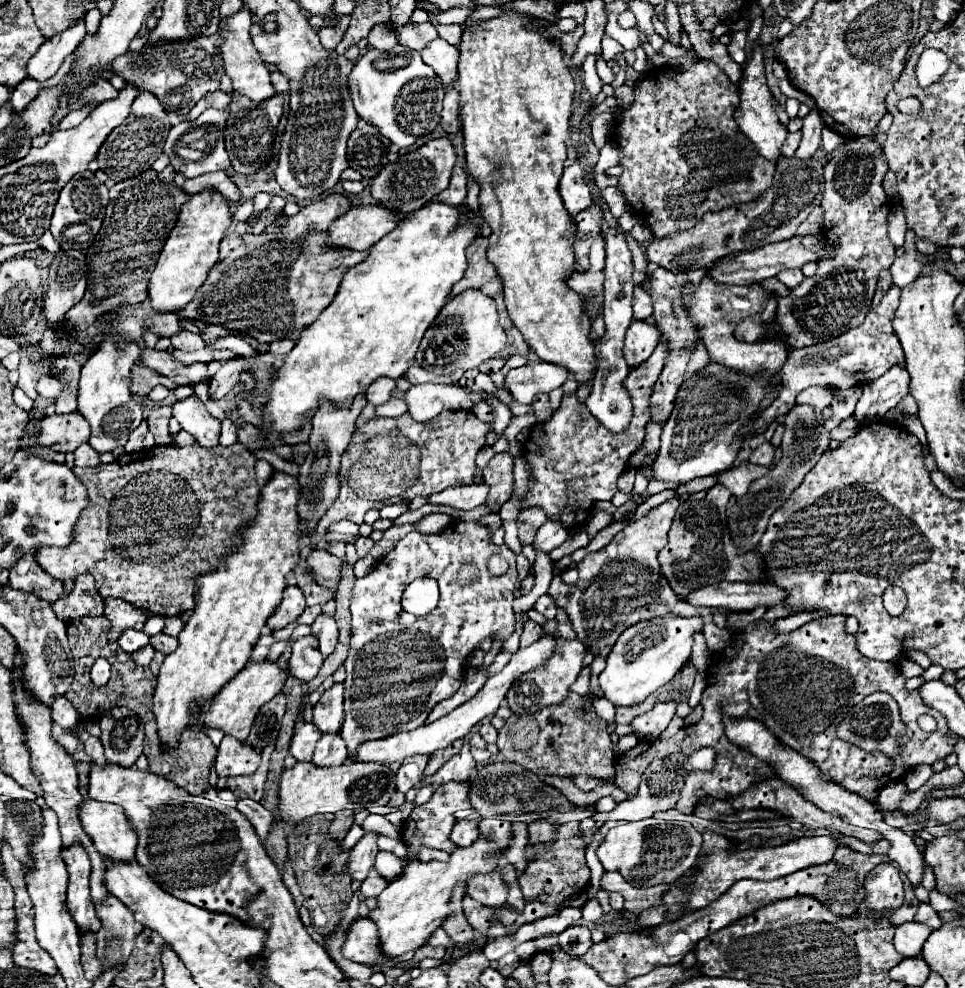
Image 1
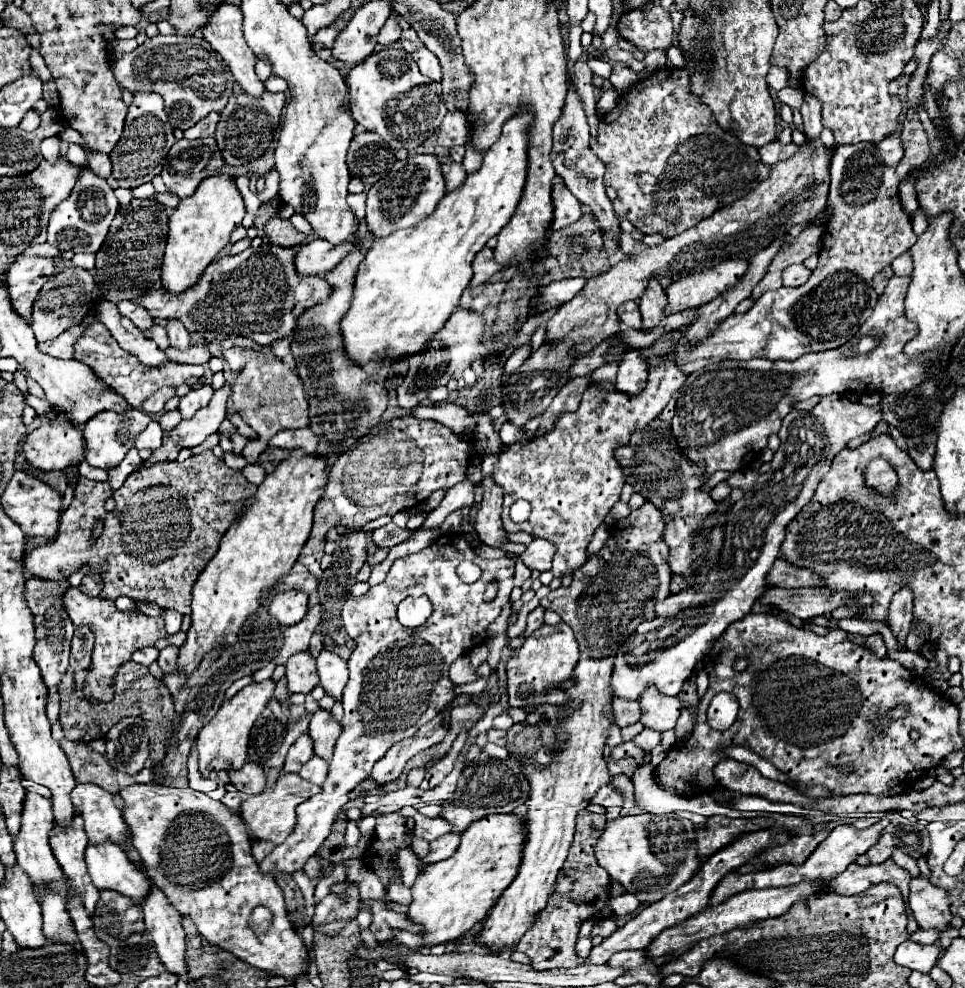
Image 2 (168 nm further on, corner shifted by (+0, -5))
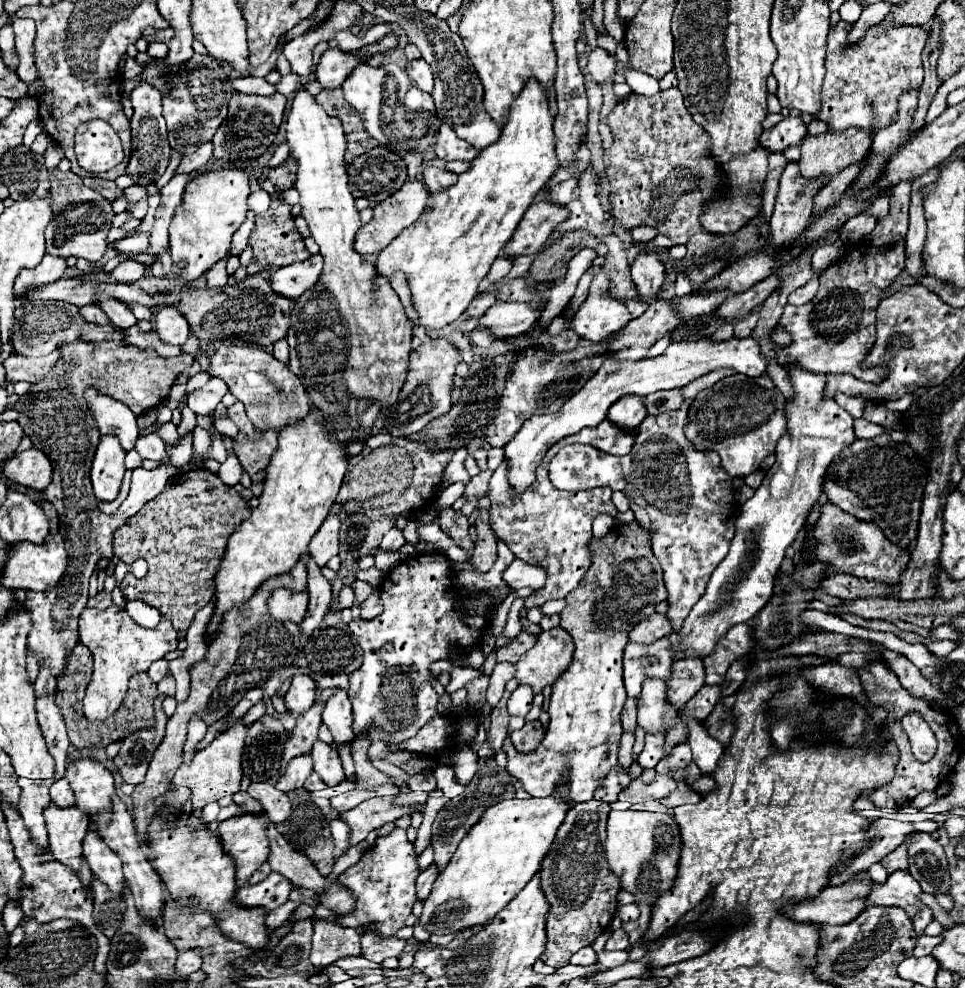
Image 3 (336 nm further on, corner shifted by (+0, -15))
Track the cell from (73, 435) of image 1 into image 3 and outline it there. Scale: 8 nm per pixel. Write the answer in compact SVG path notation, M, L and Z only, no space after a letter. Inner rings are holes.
M33 447L7 459L7 463L3 465L3 475L9 483L19 483L37 491L43 491L51 483L51 473L53 467L47 455Z

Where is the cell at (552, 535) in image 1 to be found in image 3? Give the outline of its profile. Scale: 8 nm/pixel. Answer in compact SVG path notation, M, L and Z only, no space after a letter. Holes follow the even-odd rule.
M515 559L503 573L503 581L515 591L521 587L529 587L529 589L539 589L543 587L543 579L547 579L547 575L543 575L541 567L529 567L527 563L523 563L521 559Z

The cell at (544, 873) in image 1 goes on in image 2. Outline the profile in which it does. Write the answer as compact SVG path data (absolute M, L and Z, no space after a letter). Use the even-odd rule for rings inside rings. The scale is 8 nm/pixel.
M587 809L577 813L575 839L571 843L569 857L565 859L565 865L557 875L555 889L547 899L547 907L535 915L535 921L531 923L523 939L517 943L517 951L529 955L531 967L537 971L571 969L571 967L585 965L585 959L581 959L575 953L575 933L579 933L579 925L585 919L599 913L609 899L611 879L595 859L595 845L605 829L605 823L607 823L605 815L597 815Z

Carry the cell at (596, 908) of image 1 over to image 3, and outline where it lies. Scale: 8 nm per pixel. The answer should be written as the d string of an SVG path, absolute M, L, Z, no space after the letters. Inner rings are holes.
M617 929L611 933L605 949L613 951L613 949L627 949L629 947L629 935L623 931L623 929Z

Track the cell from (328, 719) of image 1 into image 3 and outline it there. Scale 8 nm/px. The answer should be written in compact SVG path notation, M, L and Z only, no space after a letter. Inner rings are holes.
M315 741L311 757L315 763L315 773L323 779L325 785L333 787L333 785L339 785L341 781L345 781L341 759L339 759L339 753L335 751L335 747L331 747L323 741Z

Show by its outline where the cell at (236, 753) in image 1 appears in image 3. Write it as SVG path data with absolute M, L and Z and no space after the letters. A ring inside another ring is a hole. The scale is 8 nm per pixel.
M251 783L247 791L251 795L255 795L263 803L263 807L265 807L265 811L269 815L269 821L273 825L279 825L285 819L289 819L289 815L291 815L291 799L289 799L287 793L275 789L269 783Z

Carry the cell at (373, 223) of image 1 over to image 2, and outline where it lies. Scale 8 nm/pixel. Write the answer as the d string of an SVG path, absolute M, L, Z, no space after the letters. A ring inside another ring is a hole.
M311 239L309 243L305 243L299 253L295 255L295 267L301 275L315 275L315 273L327 273L331 271L335 265L339 265L339 261L343 261L343 257L347 253L351 253L355 245L341 243L341 245L331 245L325 239Z

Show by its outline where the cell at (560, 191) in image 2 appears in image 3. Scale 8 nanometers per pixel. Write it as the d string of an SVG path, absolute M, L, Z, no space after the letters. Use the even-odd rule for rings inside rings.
M549 201L533 203L523 215L521 223L517 225L513 237L505 245L505 255L521 257L521 255L537 253L545 245L551 231L563 219L567 219L567 211L563 211L563 207Z

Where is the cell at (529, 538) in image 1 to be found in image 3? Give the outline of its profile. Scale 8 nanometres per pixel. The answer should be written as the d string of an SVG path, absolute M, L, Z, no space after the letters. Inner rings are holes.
M479 509L479 517L477 517L477 543L475 543L475 553L471 557L471 565L475 567L475 571L479 573L487 573L493 563L495 563L495 533L489 529L489 513Z

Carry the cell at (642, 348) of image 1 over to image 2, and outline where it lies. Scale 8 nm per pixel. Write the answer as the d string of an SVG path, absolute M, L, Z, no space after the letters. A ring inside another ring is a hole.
M629 347L619 365L615 389L635 395L645 387L645 381L647 381L647 361L641 355L641 349Z

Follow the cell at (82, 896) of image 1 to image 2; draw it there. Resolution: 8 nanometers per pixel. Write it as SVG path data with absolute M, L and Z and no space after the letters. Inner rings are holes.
M75 813L73 823L69 829L53 829L51 833L51 849L55 859L59 861L63 873L69 879L71 889L81 897L85 911L93 913L95 905L99 901L99 889L89 879L87 865L85 865L85 847L87 847L87 835L83 833L83 821L79 821L79 813Z

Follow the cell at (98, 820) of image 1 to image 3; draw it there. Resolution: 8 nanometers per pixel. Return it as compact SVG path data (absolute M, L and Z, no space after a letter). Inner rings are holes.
M97 759L69 761L65 777L77 797L77 807L89 815L107 811L111 807L111 795L115 793L111 771Z

